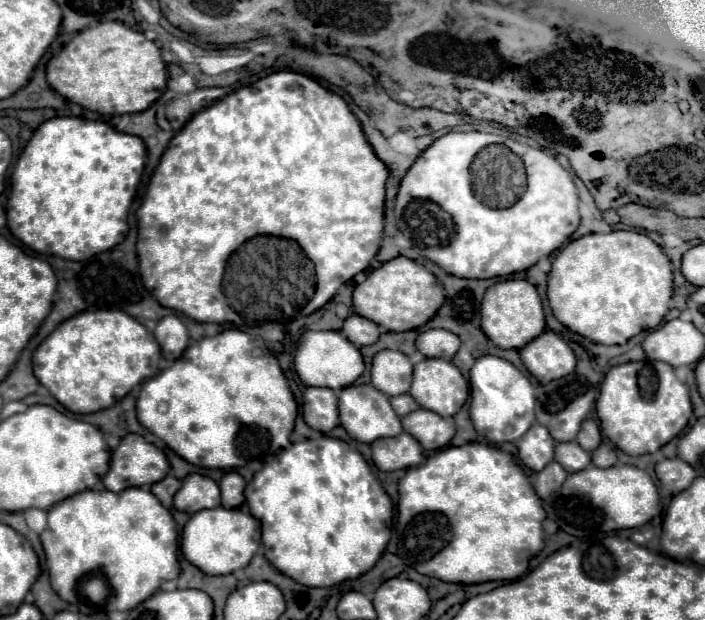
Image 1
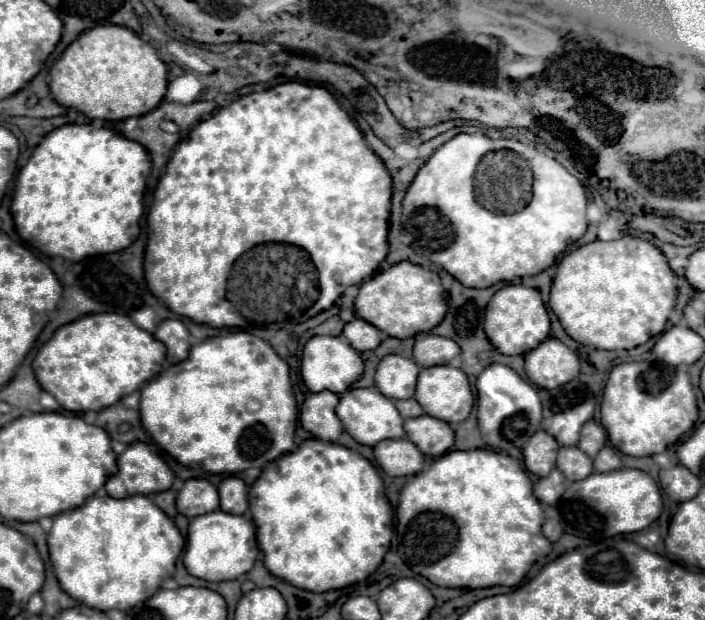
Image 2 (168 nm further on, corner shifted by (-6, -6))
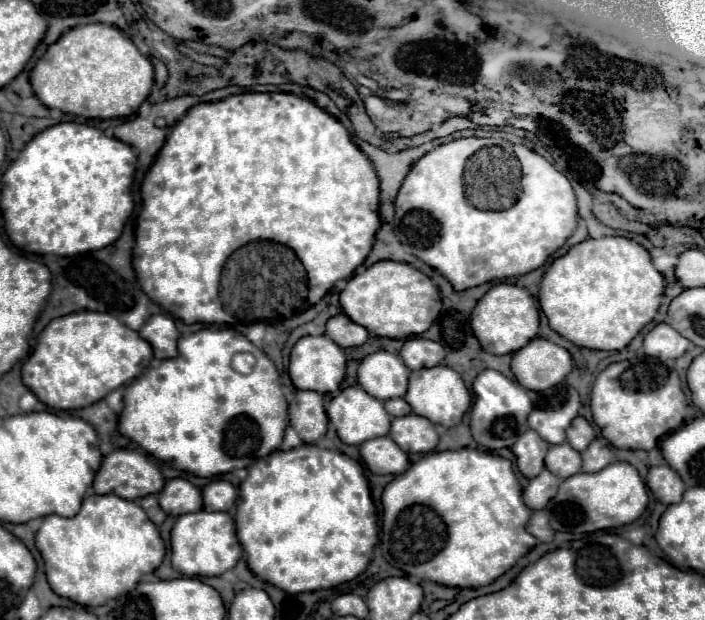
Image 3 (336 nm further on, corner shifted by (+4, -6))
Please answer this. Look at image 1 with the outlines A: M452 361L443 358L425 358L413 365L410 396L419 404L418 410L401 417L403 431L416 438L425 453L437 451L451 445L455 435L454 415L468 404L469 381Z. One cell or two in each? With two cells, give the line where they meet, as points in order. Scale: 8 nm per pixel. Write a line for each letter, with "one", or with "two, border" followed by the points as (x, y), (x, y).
A: two, border (419, 407), (430, 409), (443, 417), (452, 419)

